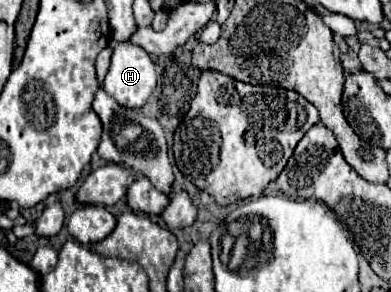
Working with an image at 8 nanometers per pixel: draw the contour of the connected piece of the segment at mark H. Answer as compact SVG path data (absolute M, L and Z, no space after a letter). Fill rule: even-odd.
M110 42L114 54L112 54L112 62L108 68L108 74L104 78L104 90L120 104L126 108L142 108L146 104L146 100L150 98L150 94L156 88L156 70L154 70L154 62L150 60L148 52L142 50L140 46L132 44L132 42Z

